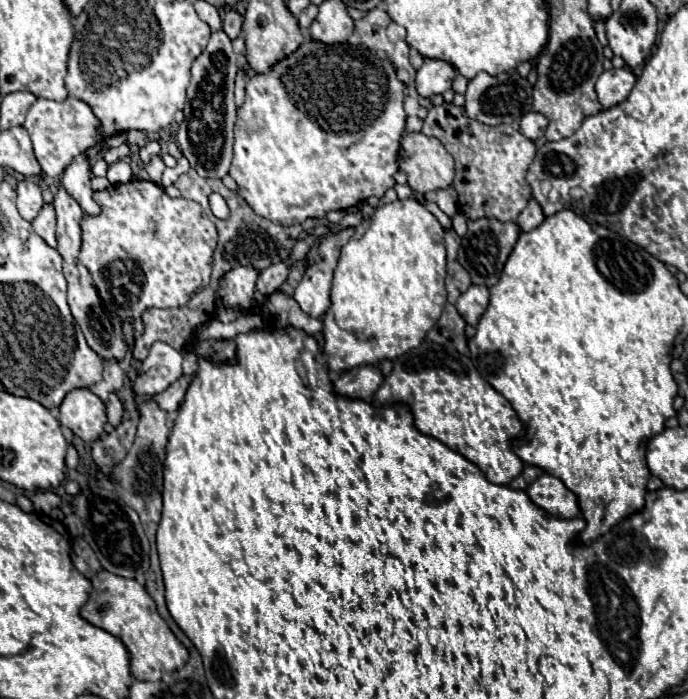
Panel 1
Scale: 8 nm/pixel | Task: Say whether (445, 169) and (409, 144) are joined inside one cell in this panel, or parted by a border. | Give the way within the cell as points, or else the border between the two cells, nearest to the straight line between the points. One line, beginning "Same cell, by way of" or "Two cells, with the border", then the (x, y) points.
Same cell, by way of (425, 160)

